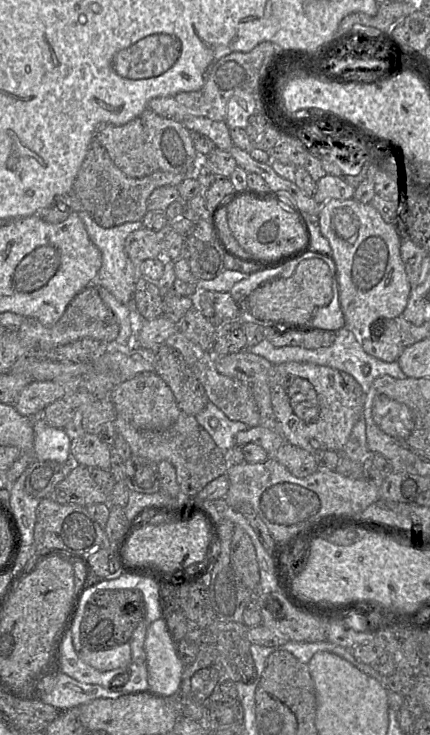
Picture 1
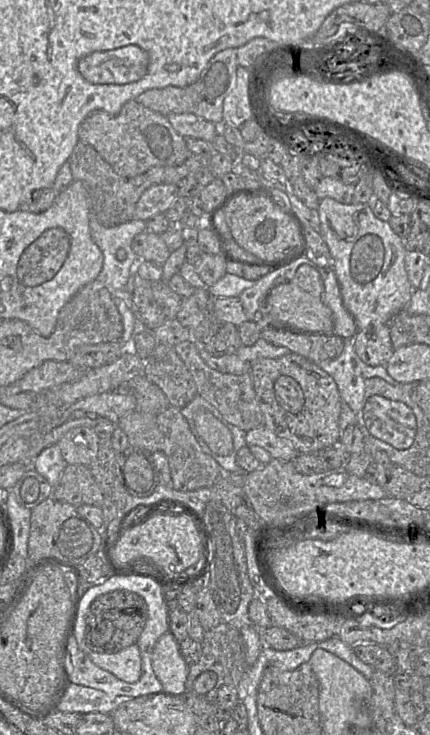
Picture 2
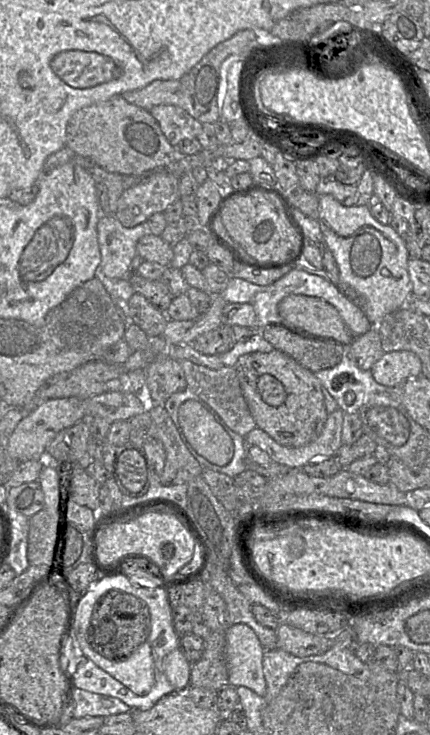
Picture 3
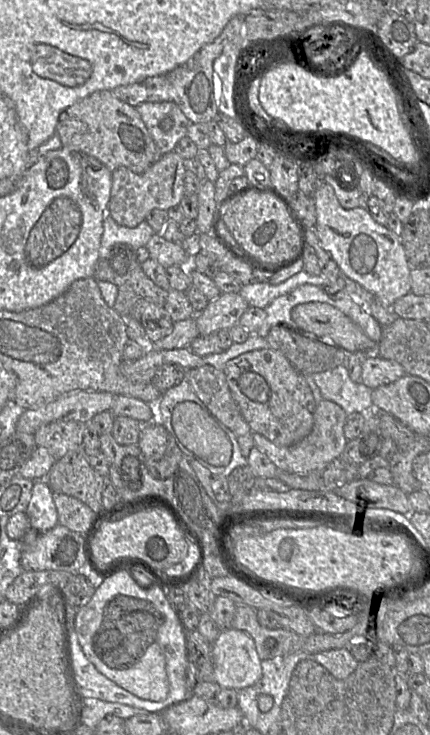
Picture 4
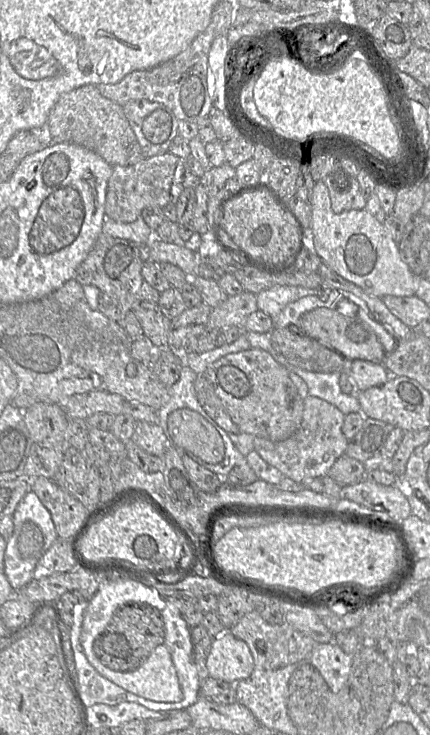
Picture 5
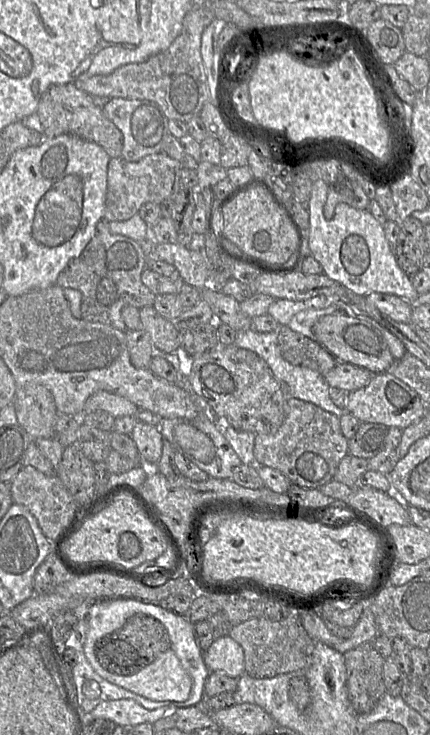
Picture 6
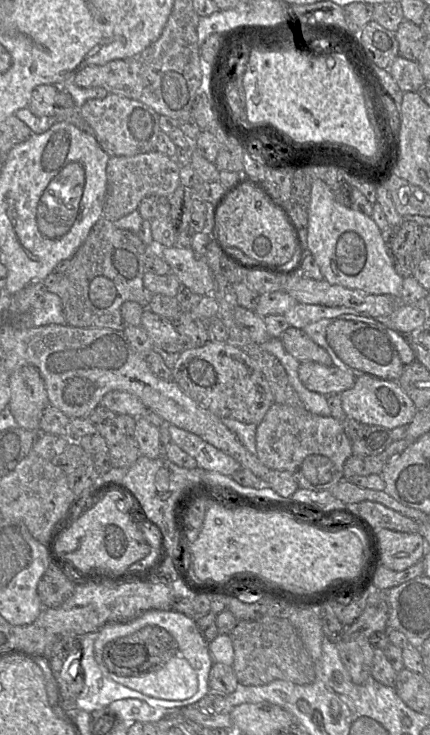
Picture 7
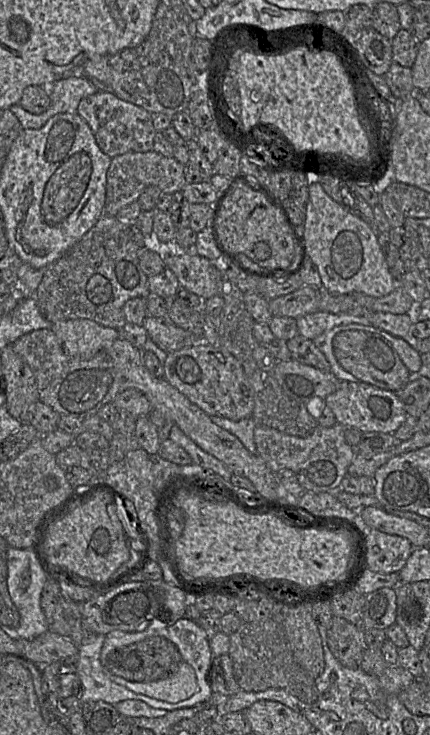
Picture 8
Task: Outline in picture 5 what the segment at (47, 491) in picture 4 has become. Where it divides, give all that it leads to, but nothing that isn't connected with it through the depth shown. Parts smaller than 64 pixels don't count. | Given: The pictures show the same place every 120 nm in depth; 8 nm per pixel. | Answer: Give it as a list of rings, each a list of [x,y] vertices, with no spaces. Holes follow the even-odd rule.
[[[32,490],[20,500],[12,517],[14,527],[6,542],[4,572],[12,588],[18,591],[33,579],[38,560],[57,539],[57,533],[50,512]]]

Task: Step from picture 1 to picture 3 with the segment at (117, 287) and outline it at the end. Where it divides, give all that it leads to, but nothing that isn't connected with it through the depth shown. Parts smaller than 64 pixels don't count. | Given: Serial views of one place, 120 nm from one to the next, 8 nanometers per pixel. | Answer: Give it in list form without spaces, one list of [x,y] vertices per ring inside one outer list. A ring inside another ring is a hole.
[[[101,215],[97,232],[101,253],[98,275],[109,279],[128,278],[138,240],[151,233],[148,222],[128,228],[114,215]]]

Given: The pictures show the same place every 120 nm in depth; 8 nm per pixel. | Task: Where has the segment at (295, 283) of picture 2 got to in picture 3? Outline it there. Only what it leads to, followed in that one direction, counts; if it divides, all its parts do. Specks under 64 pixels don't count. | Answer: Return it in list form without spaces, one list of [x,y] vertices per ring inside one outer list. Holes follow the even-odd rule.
[[[291,294],[279,303],[278,311],[283,321],[332,336],[343,345],[349,346],[354,339],[337,309],[321,298]]]

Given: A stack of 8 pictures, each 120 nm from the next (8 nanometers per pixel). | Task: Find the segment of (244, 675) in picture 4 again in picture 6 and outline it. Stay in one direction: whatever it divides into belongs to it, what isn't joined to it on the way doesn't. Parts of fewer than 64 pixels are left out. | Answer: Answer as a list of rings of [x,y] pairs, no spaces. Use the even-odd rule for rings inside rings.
[[[229,635],[214,639],[209,648],[203,651],[203,659],[210,672],[224,673],[236,679],[245,673],[243,648]]]

